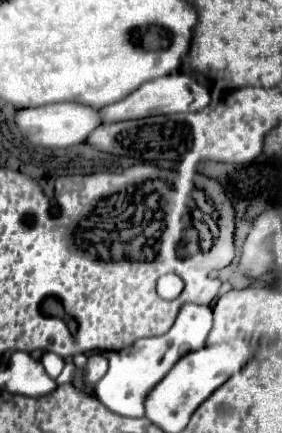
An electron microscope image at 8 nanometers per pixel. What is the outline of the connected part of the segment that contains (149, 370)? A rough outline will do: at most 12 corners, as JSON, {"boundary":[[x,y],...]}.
{"boundary":[[184,303],[172,329],[108,355],[96,397],[144,417],[144,395],[204,347],[208,305]]}

